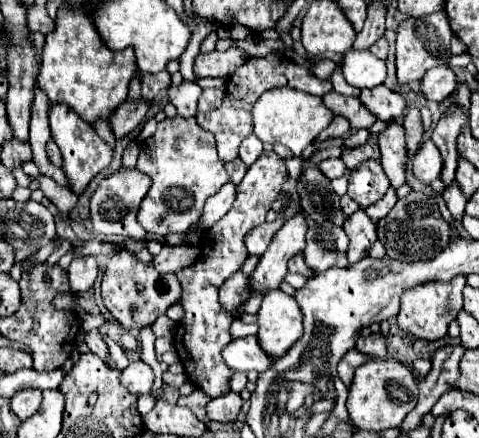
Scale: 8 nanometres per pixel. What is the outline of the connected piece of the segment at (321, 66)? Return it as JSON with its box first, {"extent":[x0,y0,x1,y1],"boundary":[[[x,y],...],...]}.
{"extent":[311,59,335,79],"boundary":[[[325,59],[325,61],[317,61],[317,65],[315,65],[311,71],[313,71],[317,77],[321,77],[321,79],[329,79],[331,73],[335,71],[335,63],[329,61],[329,59]]]}

